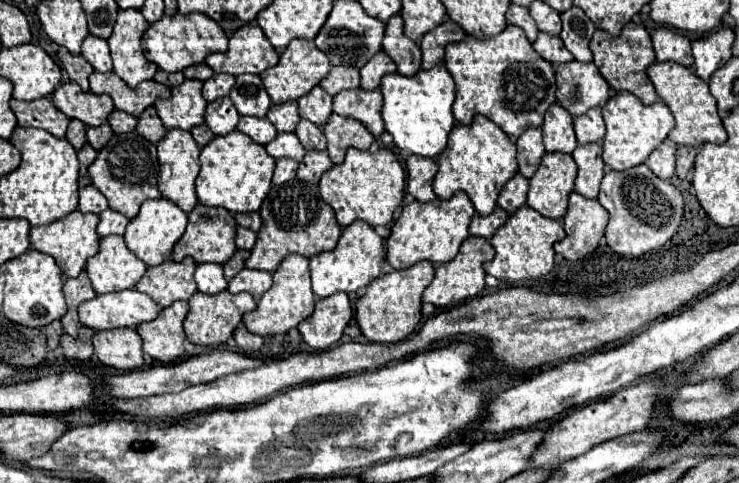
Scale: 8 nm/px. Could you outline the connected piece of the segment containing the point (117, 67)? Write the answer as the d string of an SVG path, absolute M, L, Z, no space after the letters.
M120 11L114 31L108 39L114 73L134 89L142 81L150 81L158 67L144 57L142 35L148 29L146 19L142 19L140 11Z

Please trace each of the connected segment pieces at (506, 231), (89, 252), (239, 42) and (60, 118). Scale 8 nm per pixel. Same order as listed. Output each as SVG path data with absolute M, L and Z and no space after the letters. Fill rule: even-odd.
M522 207L516 215L508 217L508 221L496 231L492 237L492 245L496 249L496 257L486 263L486 273L502 281L524 281L548 275L554 267L554 243L564 239L564 229L560 221L544 219L530 207Z
M74 211L66 219L60 219L58 223L50 223L46 227L32 227L30 243L32 249L52 255L66 277L78 277L80 271L86 267L86 261L98 251L100 235L96 233L96 225L98 215L82 215L80 211Z
M258 25L240 27L228 43L230 47L226 53L214 53L206 57L206 63L216 73L228 73L234 77L244 73L260 75L264 69L278 63L276 49L270 45Z
M12 99L10 105L16 113L18 127L38 127L58 139L66 135L70 119L62 115L62 111L58 111L50 99L36 99L34 103L22 103Z

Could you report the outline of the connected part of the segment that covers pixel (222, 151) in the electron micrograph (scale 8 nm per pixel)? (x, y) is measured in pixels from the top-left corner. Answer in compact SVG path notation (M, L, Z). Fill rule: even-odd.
M232 131L226 137L216 137L200 151L200 175L196 179L196 193L202 205L224 207L230 213L258 211L272 187L272 173L276 159L266 155L266 149L254 143L248 135Z

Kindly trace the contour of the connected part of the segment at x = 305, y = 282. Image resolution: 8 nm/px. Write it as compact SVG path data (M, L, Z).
M288 255L282 263L282 267L278 267L278 271L272 275L274 277L274 285L270 287L270 291L266 291L266 295L260 297L258 307L252 313L244 315L244 325L250 333L256 335L284 335L290 329L298 327L300 321L308 319L314 313L314 293L312 293L312 283L310 283L310 267L308 267L308 259L300 257L300 255Z

